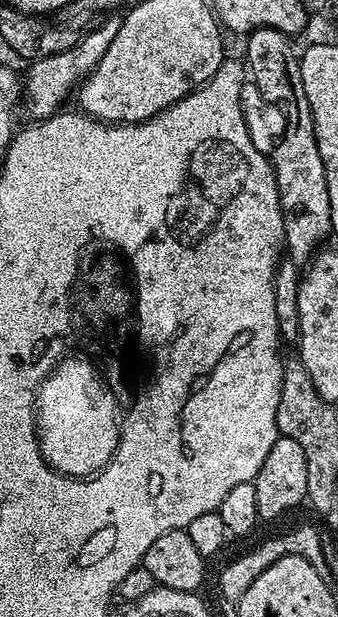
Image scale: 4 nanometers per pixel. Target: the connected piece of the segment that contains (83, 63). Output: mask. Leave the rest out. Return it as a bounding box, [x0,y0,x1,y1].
[22,16,120,119]

